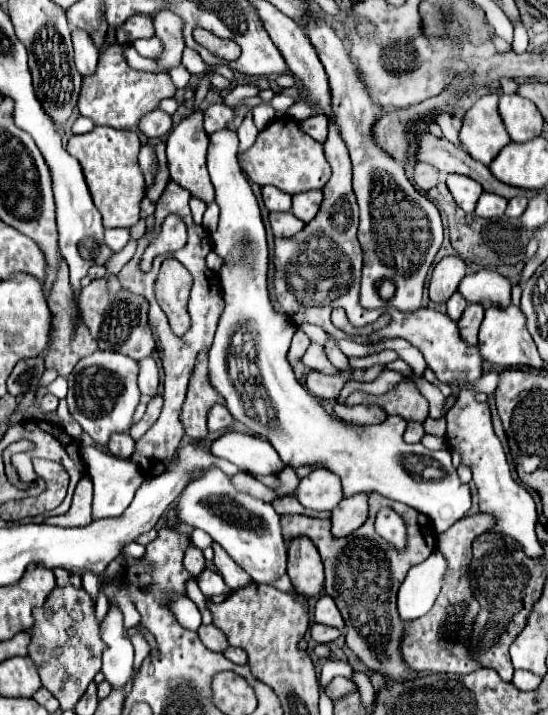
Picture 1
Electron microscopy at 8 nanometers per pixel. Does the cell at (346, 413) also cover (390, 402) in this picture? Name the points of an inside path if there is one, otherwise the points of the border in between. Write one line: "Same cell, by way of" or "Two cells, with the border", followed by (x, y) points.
Two cells, with the border (346, 404), (350, 407), (355, 405), (371, 405), (371, 407), (381, 407), (381, 409), (383, 411), (386, 411), (386, 414), (389, 415)

